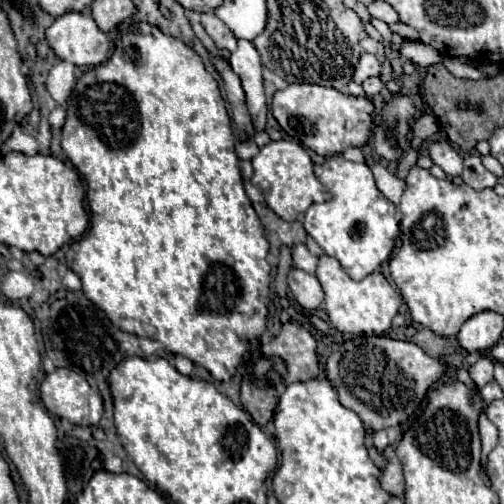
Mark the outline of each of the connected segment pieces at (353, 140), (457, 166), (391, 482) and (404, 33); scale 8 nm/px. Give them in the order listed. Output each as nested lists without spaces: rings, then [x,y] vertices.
[[[288,84],[284,90],[278,90],[272,98],[272,114],[282,130],[298,140],[300,124],[300,144],[314,150],[320,156],[334,156],[346,148],[362,148],[370,144],[370,134],[374,126],[376,106],[370,98],[358,98],[344,94],[330,86],[318,84]]]
[[[434,142],[430,146],[430,158],[448,176],[460,176],[462,174],[462,156],[448,142]]]
[[[388,446],[384,450],[384,460],[386,460],[386,468],[382,470],[382,478],[380,484],[382,488],[396,498],[404,498],[404,478],[402,478],[402,466],[400,460],[396,458],[394,446]]]
[[[402,22],[392,24],[392,26],[390,26],[390,30],[392,30],[392,32],[396,32],[396,34],[400,34],[400,36],[402,36],[402,38],[406,38],[406,40],[416,40],[416,38],[418,38],[418,32],[416,32],[412,26],[402,24]]]

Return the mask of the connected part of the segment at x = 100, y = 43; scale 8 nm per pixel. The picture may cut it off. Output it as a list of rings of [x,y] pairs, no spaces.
[[[66,12],[46,30],[48,44],[58,58],[76,66],[98,66],[110,56],[112,42],[100,32],[90,14]]]

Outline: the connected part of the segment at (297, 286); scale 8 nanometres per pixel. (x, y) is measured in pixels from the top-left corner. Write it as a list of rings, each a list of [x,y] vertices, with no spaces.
[[[294,268],[288,274],[288,286],[290,286],[296,302],[306,310],[316,310],[324,302],[324,290],[314,274]]]

